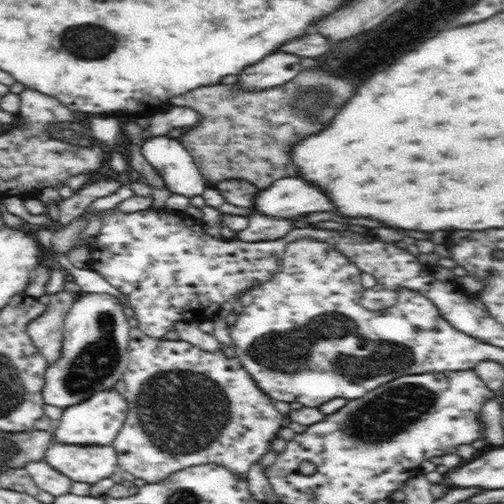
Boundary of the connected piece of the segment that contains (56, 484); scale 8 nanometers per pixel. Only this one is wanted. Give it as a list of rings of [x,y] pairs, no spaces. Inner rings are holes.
[[[46,461],[30,462],[25,469],[30,473],[36,486],[54,497],[70,494],[72,479],[64,476],[61,472],[50,468]]]

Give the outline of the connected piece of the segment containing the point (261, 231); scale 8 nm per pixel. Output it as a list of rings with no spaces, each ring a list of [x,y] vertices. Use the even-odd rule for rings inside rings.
[[[260,214],[250,215],[248,224],[242,229],[235,231],[235,239],[242,242],[260,242],[261,240],[274,240],[284,236],[292,226],[293,220],[278,220],[271,216]]]

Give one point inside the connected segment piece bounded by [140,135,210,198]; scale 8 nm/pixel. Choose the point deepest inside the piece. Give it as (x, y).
(172, 162)

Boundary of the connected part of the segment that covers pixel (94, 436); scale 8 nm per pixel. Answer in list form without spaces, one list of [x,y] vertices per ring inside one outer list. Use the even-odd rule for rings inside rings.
[[[113,389],[98,391],[98,394],[91,395],[84,402],[67,406],[63,410],[60,418],[52,426],[52,442],[82,446],[108,446],[121,429],[128,409],[129,405],[124,395],[120,395]]]

